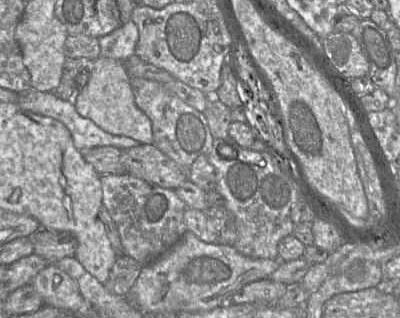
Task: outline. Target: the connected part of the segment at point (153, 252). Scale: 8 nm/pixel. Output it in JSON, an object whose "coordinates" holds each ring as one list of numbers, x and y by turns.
{"coordinates":[[131,174,100,176,103,206,115,222,124,253,146,265,172,247,188,230,183,219,187,205,175,190,148,183]]}

